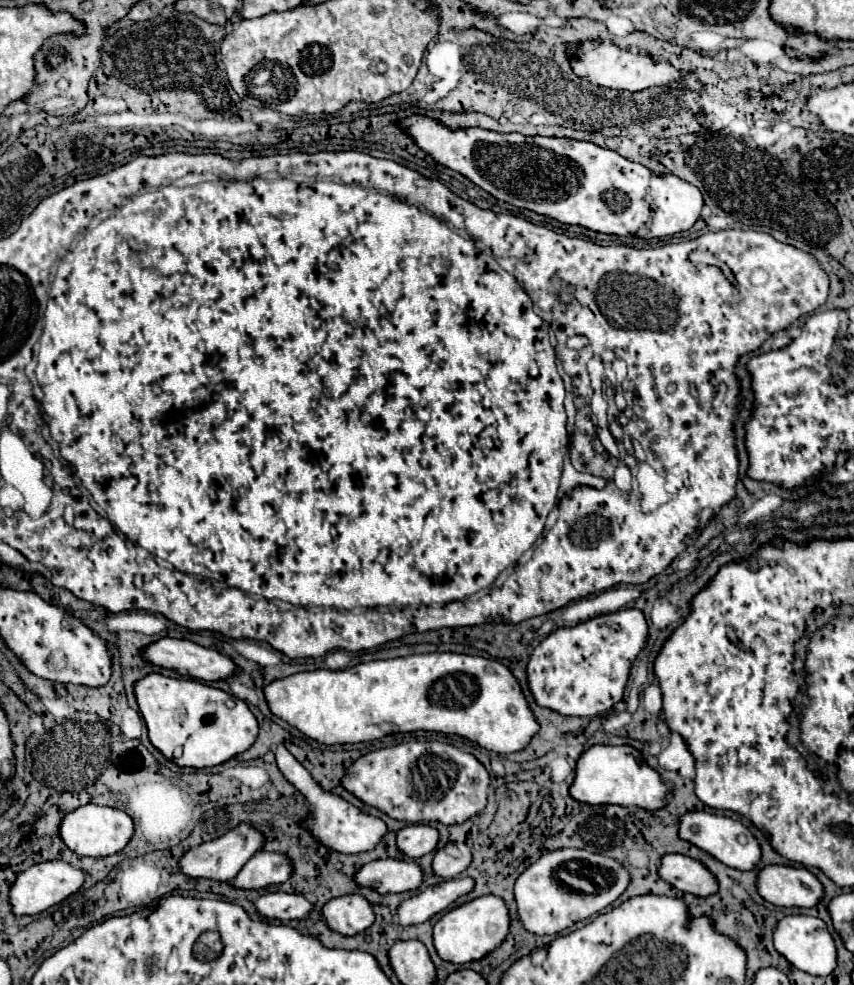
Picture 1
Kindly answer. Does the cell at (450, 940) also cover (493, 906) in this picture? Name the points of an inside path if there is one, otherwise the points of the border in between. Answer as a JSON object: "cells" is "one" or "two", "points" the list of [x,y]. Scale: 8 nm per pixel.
{"cells":"one","points":[[473,924]]}

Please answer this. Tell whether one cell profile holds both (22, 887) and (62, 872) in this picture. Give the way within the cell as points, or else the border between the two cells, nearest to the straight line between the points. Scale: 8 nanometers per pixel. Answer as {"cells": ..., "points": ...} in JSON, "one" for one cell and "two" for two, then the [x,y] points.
{"cells":"one","points":[[39,877]]}

